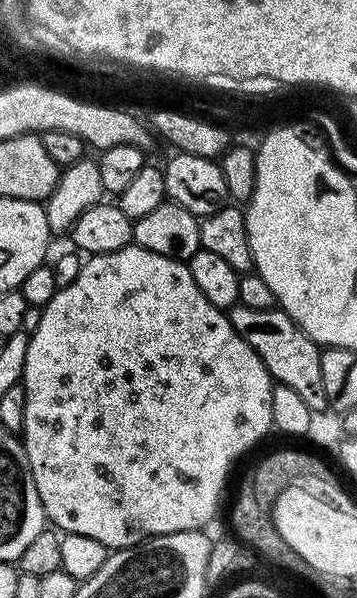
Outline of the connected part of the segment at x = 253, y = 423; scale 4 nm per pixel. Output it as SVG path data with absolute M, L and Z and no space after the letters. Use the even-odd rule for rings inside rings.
M135 244L118 252L91 255L81 265L78 276L71 284L60 286L50 304L42 307L39 314L40 319L30 330L26 348L22 382L25 387L28 385L28 415L24 418L22 441L28 457L28 469L42 500L45 519L57 531L90 536L90 540L98 540L98 544L109 548L135 546L137 542L159 534L207 527L207 522L220 506L220 493L228 482L232 465L251 446L258 445L267 436L268 430L273 429L270 400L274 383L258 352L254 352L254 348L250 348L250 344L234 332L227 313L214 308L214 304L202 296L187 264L170 256L158 256L158 252L150 252Z

